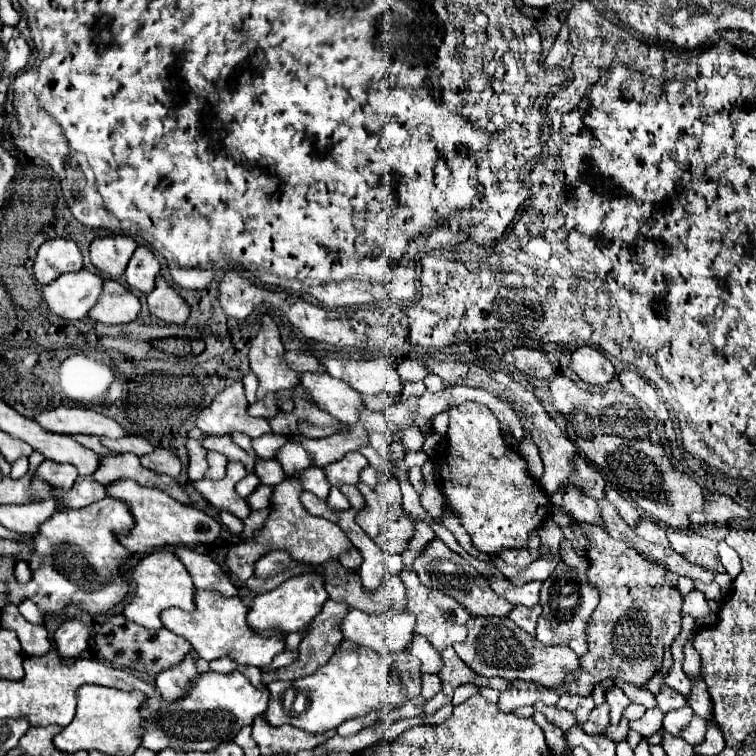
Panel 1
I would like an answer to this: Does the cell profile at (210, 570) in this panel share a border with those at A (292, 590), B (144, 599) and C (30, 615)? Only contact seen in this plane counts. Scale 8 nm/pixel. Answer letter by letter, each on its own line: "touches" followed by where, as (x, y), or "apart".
A: apart
B: touches (185, 568)
C: apart

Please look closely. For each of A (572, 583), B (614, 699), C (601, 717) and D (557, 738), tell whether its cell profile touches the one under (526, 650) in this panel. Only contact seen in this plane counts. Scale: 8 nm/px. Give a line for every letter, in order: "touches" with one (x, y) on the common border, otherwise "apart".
A: touches (557, 644)
B: apart
C: apart
D: apart

